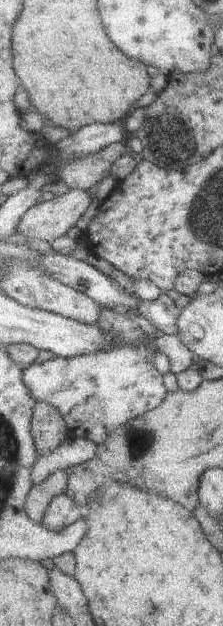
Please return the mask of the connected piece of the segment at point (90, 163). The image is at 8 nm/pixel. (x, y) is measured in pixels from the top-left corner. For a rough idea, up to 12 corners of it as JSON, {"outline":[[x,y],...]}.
{"outline":[[126,142],[60,164],[60,181],[92,193],[130,152]]}

